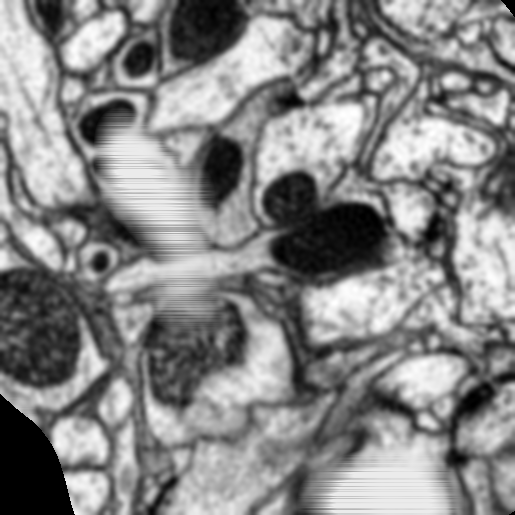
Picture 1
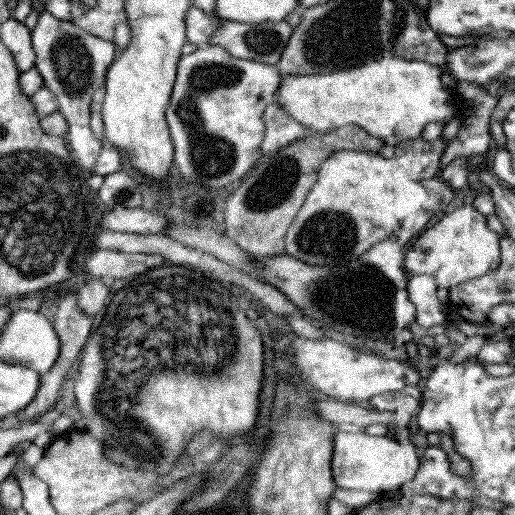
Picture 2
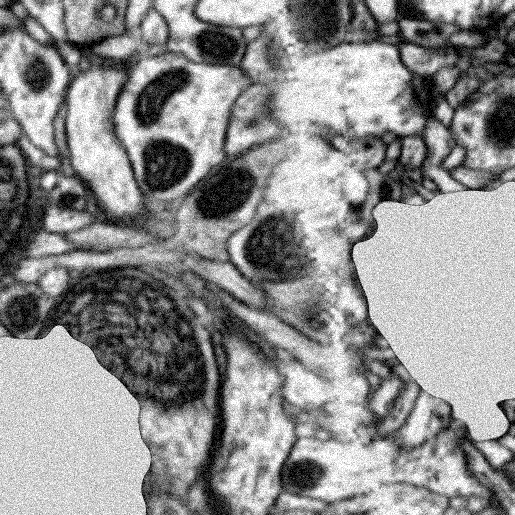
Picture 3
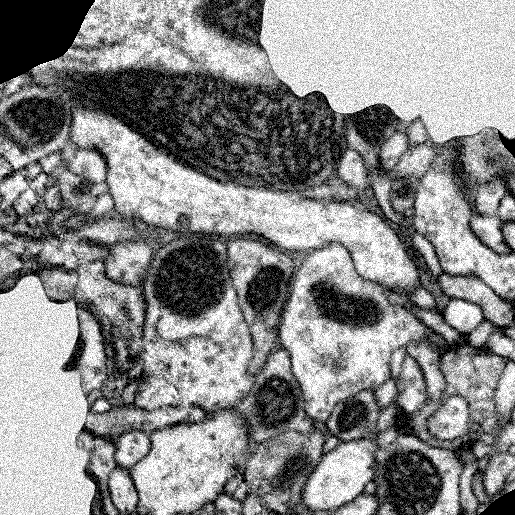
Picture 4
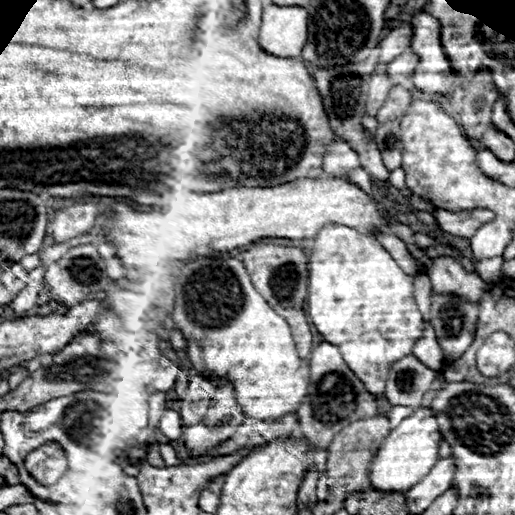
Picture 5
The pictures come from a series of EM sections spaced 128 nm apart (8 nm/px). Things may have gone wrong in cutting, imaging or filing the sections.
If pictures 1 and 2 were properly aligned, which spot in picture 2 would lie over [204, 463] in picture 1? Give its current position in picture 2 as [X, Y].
[119, 420]

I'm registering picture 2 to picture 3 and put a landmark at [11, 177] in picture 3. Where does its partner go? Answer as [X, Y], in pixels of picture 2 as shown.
[54, 178]

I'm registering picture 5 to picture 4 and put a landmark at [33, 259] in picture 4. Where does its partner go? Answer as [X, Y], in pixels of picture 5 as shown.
[52, 349]

